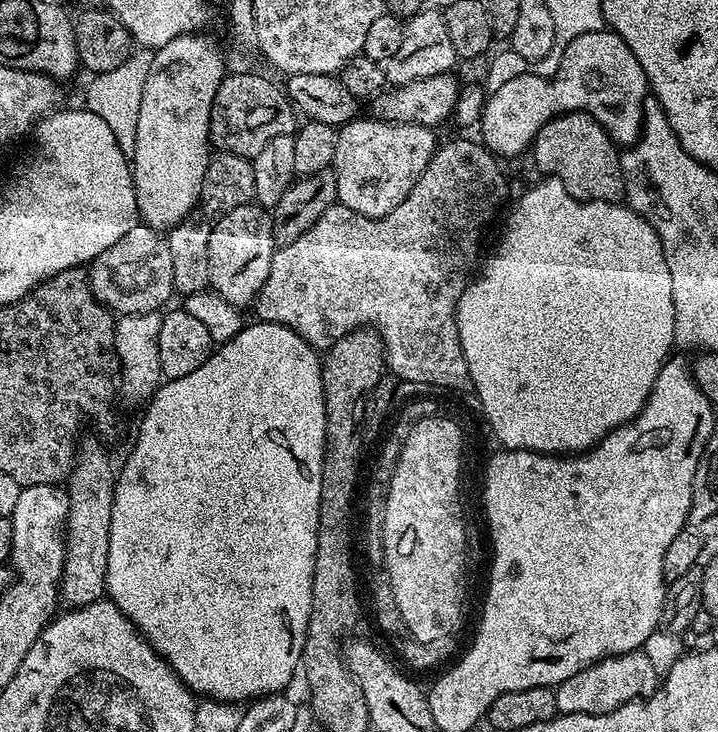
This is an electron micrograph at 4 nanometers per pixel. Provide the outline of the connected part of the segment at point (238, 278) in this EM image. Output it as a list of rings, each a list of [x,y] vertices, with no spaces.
[[[253,202],[219,217],[210,234],[211,291],[241,310],[247,309],[247,304],[255,305],[257,294],[266,286],[266,278],[270,278],[270,262],[274,262],[277,247],[269,209]]]

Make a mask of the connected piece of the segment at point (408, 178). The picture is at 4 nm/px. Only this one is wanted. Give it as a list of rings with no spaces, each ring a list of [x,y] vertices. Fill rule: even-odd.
[[[353,118],[349,124],[339,125],[338,146],[334,150],[331,171],[336,174],[336,198],[350,210],[363,216],[378,218],[395,210],[414,190],[414,182],[426,170],[430,158],[438,147],[437,133],[426,126],[417,124],[389,124],[387,120]]]

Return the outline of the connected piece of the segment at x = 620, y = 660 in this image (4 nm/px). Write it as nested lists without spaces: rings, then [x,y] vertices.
[[[644,651],[627,652],[586,666],[586,670],[578,670],[574,678],[555,685],[556,710],[560,714],[610,714],[610,710],[618,710],[618,706],[626,706],[626,702],[652,696],[657,687],[658,675]]]

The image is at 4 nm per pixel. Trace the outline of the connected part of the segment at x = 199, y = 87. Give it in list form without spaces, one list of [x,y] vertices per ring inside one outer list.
[[[200,34],[190,36],[179,36],[174,42],[166,42],[166,46],[155,49],[152,52],[150,62],[150,74],[146,78],[146,86],[142,86],[142,110],[138,110],[138,138],[134,142],[134,154],[130,157],[132,165],[132,181],[134,182],[134,194],[138,202],[140,220],[157,230],[171,230],[175,228],[179,220],[189,219],[193,215],[192,207],[197,207],[202,190],[202,178],[206,178],[206,166],[210,159],[210,141],[208,138],[208,127],[210,126],[210,110],[212,99],[216,97],[218,86],[223,82],[226,75],[226,60],[220,52],[208,40],[203,40]]]

